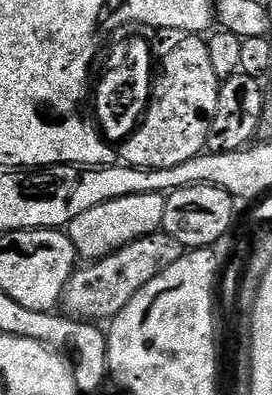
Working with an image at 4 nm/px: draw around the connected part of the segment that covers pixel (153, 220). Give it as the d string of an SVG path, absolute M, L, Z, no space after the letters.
M137 193L129 197L117 197L117 201L105 201L97 209L81 213L65 229L73 241L75 254L80 260L94 261L112 255L117 249L160 230L165 217L165 198L157 193Z

